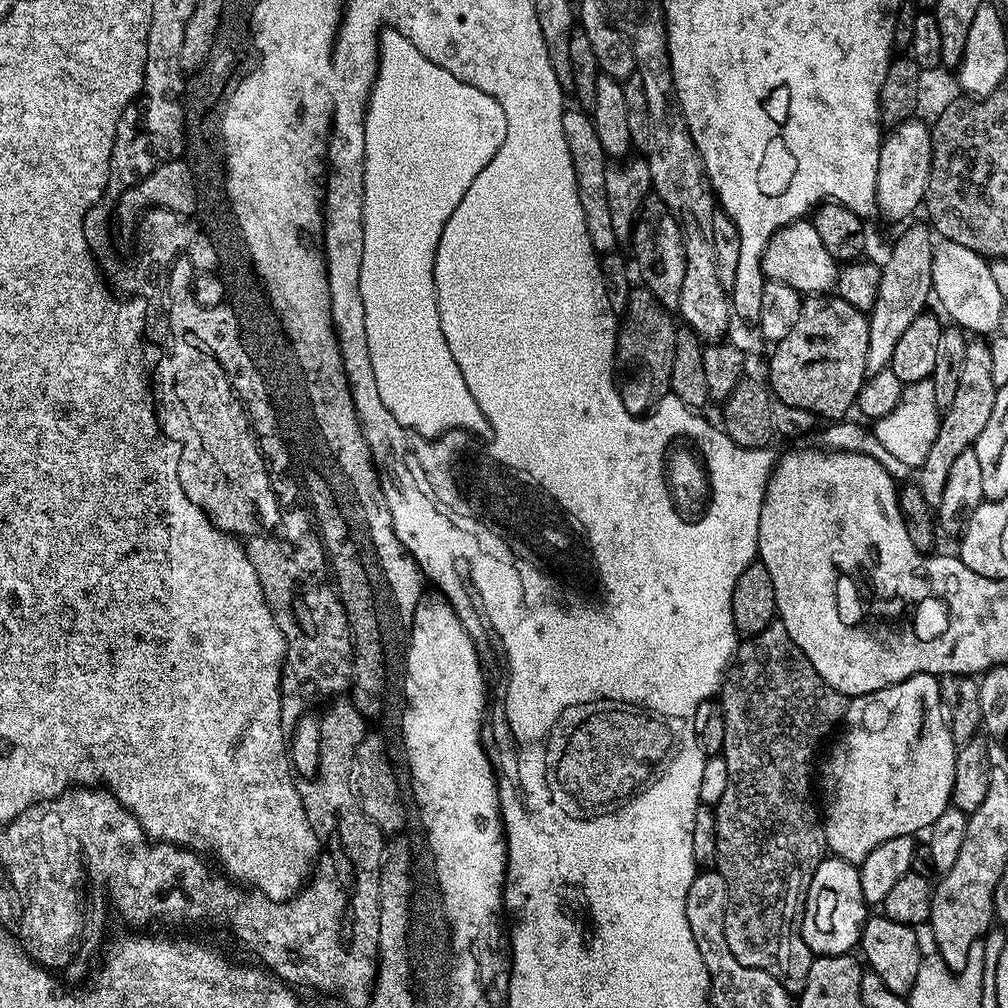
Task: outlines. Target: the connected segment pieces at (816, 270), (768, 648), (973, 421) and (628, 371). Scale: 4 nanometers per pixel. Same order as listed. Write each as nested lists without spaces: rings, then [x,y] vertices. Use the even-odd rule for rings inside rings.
[[[811,219],[796,220],[779,228],[768,240],[762,258],[762,270],[769,281],[793,287],[801,294],[828,294],[835,289],[839,276],[839,265],[822,246],[818,230],[814,230]]]
[[[773,622],[766,626],[761,633],[741,639],[736,649],[736,654],[729,664],[727,672],[724,674],[723,681],[718,693],[718,703],[720,709],[724,711],[724,721],[726,722],[726,738],[724,739],[723,758],[726,762],[726,770],[730,774],[730,782],[726,782],[726,794],[722,794],[722,798],[715,804],[714,811],[716,814],[716,845],[718,846],[718,858],[716,859],[716,868],[722,874],[722,878],[726,878],[726,886],[728,887],[728,908],[724,912],[724,933],[726,934],[726,946],[730,946],[730,954],[734,954],[734,958],[738,958],[738,962],[742,962],[742,966],[747,968],[757,968],[766,974],[770,974],[773,978],[783,986],[790,994],[798,994],[806,986],[806,974],[810,974],[810,966],[812,965],[814,954],[806,946],[806,942],[802,938],[802,922],[804,921],[804,899],[808,896],[810,890],[810,882],[814,878],[814,870],[826,858],[826,849],[828,843],[824,837],[824,822],[822,819],[821,809],[812,801],[812,776],[814,772],[814,764],[812,768],[812,755],[816,752],[816,747],[831,734],[837,731],[838,725],[843,721],[846,710],[848,709],[848,700],[838,690],[834,690],[834,686],[830,686],[830,682],[826,682],[826,678],[822,678],[822,674],[818,674],[818,670],[814,670],[814,666],[810,666],[810,658],[806,658],[806,654],[802,654],[802,650],[798,650],[798,646],[794,646],[794,638],[790,638],[790,634],[786,634],[786,626],[779,622]]]
[[[980,338],[969,339],[967,343],[966,356],[963,359],[954,402],[948,408],[943,409],[937,437],[929,454],[926,455],[923,467],[918,472],[922,498],[926,498],[926,502],[933,510],[939,509],[942,502],[942,490],[946,487],[946,477],[950,465],[958,459],[958,454],[962,454],[962,450],[975,445],[978,434],[982,434],[982,430],[986,430],[986,422],[990,422],[990,410],[994,410],[997,388],[994,386],[994,377],[990,375],[988,344]]]
[[[636,286],[629,294],[628,308],[625,309],[616,333],[616,370],[620,397],[626,410],[632,416],[641,417],[651,413],[663,396],[669,395],[677,321],[673,313],[663,308],[643,286]]]

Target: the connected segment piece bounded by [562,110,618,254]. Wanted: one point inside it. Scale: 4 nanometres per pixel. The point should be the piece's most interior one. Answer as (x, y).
(590, 162)

